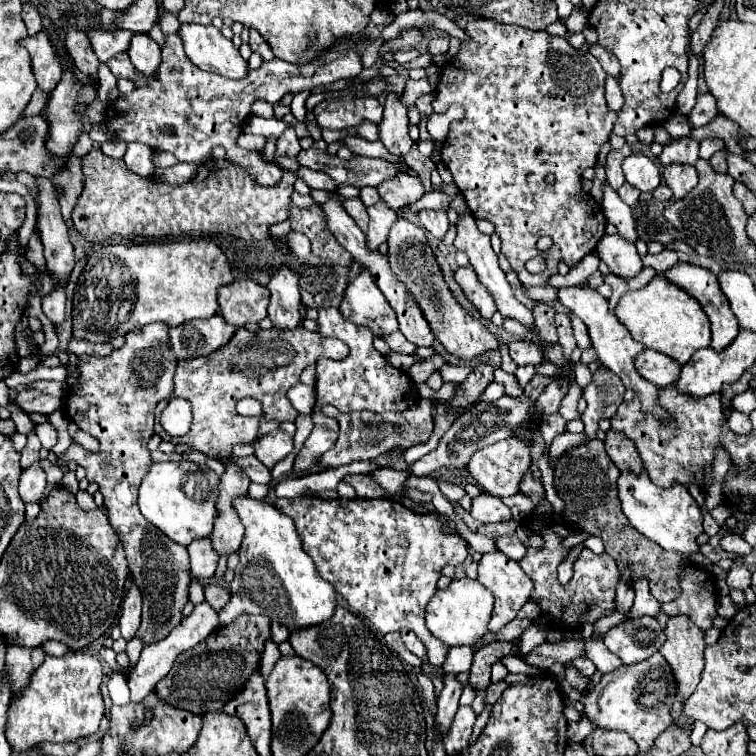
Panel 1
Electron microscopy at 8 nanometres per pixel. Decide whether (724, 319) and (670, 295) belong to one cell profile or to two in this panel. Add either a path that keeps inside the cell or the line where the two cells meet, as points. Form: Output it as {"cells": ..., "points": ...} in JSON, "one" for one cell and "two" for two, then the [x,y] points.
{"cells":"two","points":[[661,274],[673,285],[683,288],[685,293],[689,293],[692,298],[695,298],[701,304],[702,310],[709,318],[711,328],[710,346]]}

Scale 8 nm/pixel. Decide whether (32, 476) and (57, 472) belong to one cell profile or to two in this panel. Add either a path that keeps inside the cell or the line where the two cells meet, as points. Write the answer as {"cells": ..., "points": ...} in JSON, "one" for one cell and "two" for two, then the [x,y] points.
{"cells":"two","points":[[40,462],[43,471],[45,471],[46,473],[47,489]]}

